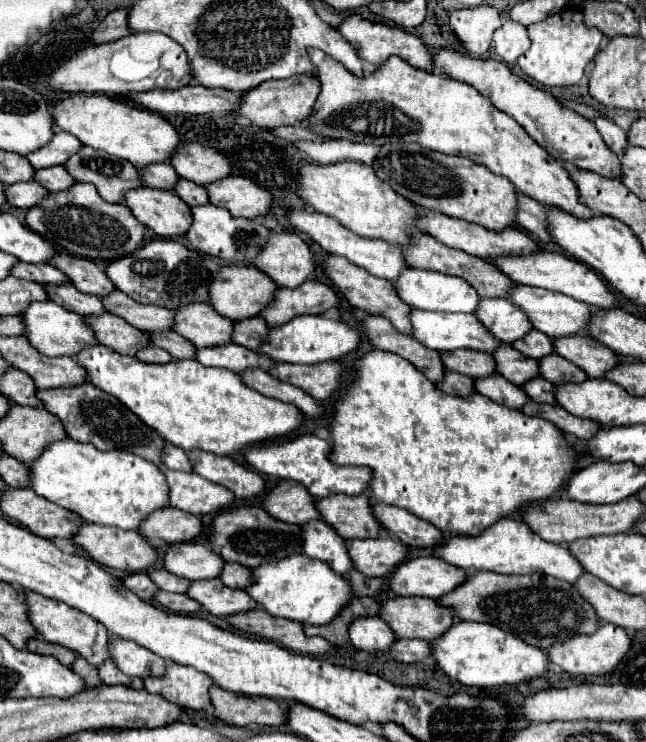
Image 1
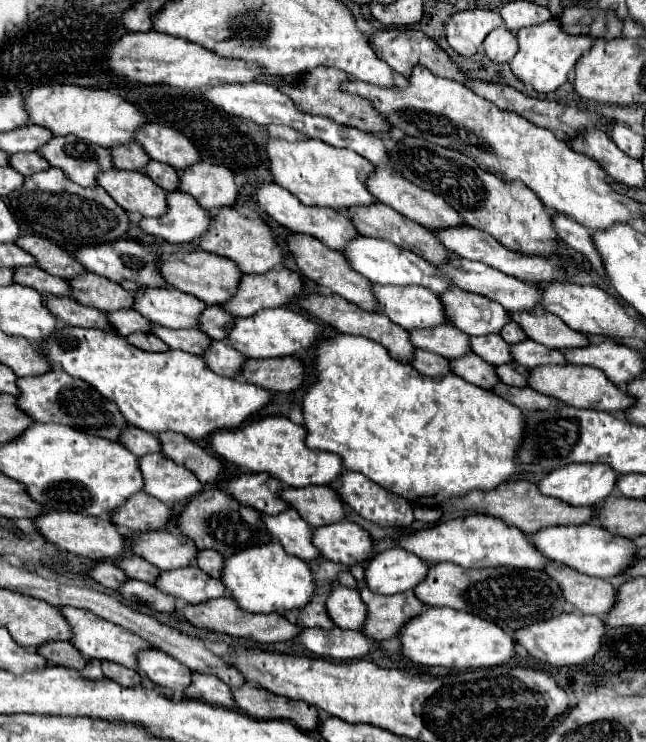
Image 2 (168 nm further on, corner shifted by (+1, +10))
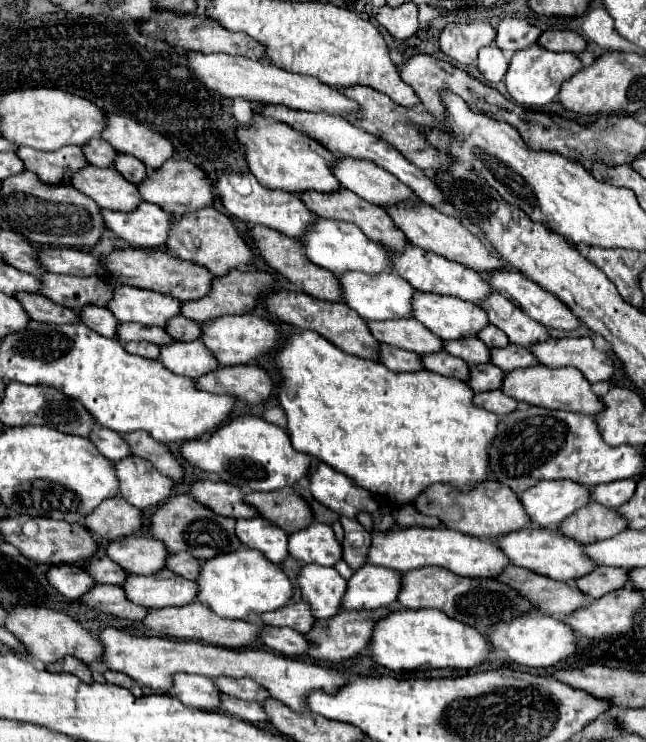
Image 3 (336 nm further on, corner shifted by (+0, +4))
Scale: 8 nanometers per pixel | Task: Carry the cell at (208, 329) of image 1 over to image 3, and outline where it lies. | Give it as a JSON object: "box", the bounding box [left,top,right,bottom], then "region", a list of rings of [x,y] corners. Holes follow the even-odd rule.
{"box":[106,285,180,327],"region":[[[116,285],[114,295],[106,307],[118,321],[134,321],[140,325],[158,327],[164,327],[168,319],[180,315],[178,299],[130,285]]]}

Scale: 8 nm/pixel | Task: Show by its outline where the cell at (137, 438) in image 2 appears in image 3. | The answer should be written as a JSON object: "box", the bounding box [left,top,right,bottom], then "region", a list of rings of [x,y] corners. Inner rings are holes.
{"box":[88,425,130,461],"region":[[[94,425],[94,431],[88,435],[88,439],[98,445],[98,451],[110,461],[124,459],[130,453],[130,447],[122,441],[122,437],[110,429],[104,429],[102,425]]]}

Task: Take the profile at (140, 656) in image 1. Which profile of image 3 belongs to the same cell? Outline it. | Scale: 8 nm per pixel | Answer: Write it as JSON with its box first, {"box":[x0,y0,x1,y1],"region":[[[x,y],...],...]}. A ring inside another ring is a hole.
{"box":[172,675,220,711],"region":[[[174,675],[172,693],[190,707],[202,707],[204,711],[220,709],[220,691],[210,677],[202,675]]]}

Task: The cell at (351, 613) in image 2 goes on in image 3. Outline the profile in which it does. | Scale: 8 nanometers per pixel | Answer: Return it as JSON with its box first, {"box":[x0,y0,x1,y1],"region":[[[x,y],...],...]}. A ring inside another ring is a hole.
{"box":[298,565,346,619],"region":[[[304,565],[298,571],[298,585],[316,619],[328,619],[340,611],[346,579],[334,567]]]}

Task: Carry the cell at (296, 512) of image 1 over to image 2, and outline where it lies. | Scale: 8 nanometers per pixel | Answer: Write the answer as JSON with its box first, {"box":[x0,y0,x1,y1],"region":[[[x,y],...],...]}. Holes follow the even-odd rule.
{"box":[225,473,291,515],"region":[[[269,473],[241,475],[231,479],[225,487],[225,491],[229,491],[229,495],[233,493],[237,501],[253,509],[259,509],[265,515],[277,515],[291,509],[287,501],[281,501],[279,497],[281,489],[283,489],[281,481],[277,481],[275,477],[269,477]]]}

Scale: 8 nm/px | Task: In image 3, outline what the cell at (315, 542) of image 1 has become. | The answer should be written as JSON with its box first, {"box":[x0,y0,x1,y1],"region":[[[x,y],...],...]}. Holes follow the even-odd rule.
{"box":[236,517,288,563],"region":[[[262,517],[238,519],[236,535],[242,545],[262,551],[272,563],[282,563],[288,557],[288,533]]]}

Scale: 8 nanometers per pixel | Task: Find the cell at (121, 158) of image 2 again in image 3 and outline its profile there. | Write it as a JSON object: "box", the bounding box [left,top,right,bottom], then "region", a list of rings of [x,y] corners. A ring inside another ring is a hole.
{"box":[82,137,116,167],"region":[[[94,137],[90,143],[84,143],[82,153],[86,155],[86,161],[96,167],[112,167],[112,161],[116,157],[116,151],[102,137]]]}

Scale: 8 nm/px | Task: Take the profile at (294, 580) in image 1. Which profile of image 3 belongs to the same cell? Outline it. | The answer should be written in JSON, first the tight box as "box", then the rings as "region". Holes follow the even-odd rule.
{"box":[196,547,292,619],"region":[[[240,547],[240,551],[232,551],[230,555],[216,555],[214,559],[202,561],[196,585],[196,599],[206,603],[216,615],[228,619],[244,619],[252,613],[260,615],[266,611],[276,611],[292,597],[292,585],[282,569],[262,557],[260,551],[248,547]]]}

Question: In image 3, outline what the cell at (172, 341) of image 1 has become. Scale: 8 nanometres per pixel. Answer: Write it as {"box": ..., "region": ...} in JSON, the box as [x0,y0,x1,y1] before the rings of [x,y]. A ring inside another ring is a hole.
{"box":[78,305,118,339],"region":[[[94,305],[82,307],[82,311],[78,311],[78,315],[80,315],[80,321],[84,325],[88,325],[90,329],[94,329],[96,333],[116,339],[118,321],[114,319],[114,315],[106,307],[94,307]]]}

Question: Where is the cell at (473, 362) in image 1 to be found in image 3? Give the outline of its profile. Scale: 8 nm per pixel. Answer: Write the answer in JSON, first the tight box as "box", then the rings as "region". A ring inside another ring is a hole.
{"box":[366,319,442,355],"region":[[[398,319],[398,321],[366,321],[370,333],[380,343],[388,343],[418,355],[442,351],[442,339],[430,333],[416,319]]]}

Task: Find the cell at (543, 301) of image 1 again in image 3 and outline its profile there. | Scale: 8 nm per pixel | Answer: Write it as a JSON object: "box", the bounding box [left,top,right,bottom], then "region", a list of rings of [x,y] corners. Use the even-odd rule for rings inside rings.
{"box":[388,243,492,303],"region":[[[410,243],[402,251],[392,251],[392,249],[388,249],[388,251],[390,251],[390,259],[394,259],[394,273],[398,273],[402,279],[408,279],[414,285],[414,289],[418,289],[418,291],[450,295],[450,297],[458,297],[464,301],[472,301],[472,303],[482,301],[492,291],[492,287],[486,283],[486,279],[478,271],[468,269],[468,267],[464,267],[456,261],[450,261],[446,257],[440,257],[436,253],[414,247]]]}

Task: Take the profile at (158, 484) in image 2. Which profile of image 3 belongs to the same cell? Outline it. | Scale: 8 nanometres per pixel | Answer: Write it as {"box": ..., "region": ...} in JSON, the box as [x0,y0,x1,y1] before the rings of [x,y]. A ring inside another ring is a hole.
{"box":[114,457,174,507],"region":[[[124,457],[114,463],[118,475],[120,495],[134,507],[158,507],[162,505],[174,487],[174,481],[160,475],[156,469],[148,471],[148,463],[138,457]]]}

